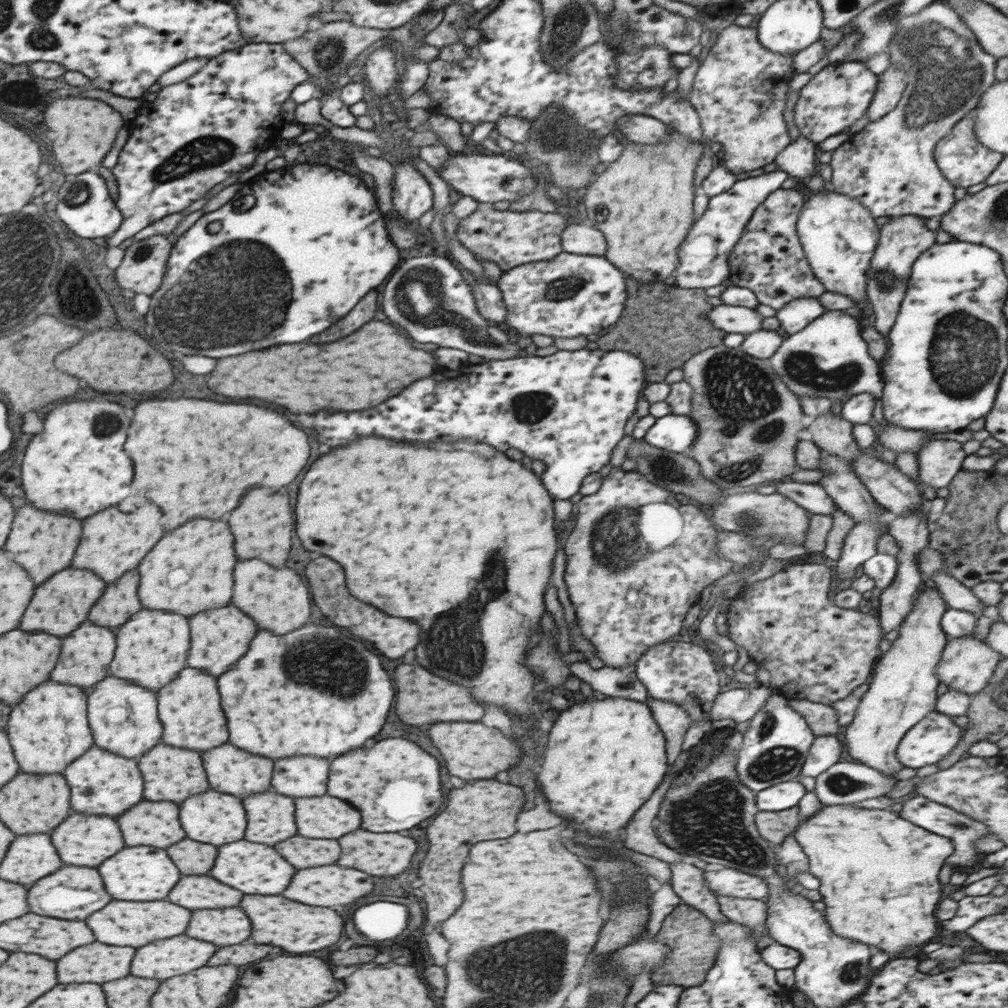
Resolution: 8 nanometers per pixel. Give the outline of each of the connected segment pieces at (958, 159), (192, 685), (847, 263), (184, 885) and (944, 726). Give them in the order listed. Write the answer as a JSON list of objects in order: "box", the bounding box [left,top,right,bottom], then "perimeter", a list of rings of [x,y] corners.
[{"box":[934,108,1004,188],"perimeter":[[[975,108],[961,118],[948,136],[945,136],[934,151],[934,158],[942,174],[956,187],[968,188],[980,184],[994,172],[1004,155],[982,146],[974,132]]]},{"box":[156,667,228,753],"perimeter":[[[186,667],[178,673],[176,679],[166,687],[156,692],[160,701],[160,713],[162,724],[165,724],[164,741],[174,748],[187,748],[188,750],[197,750],[202,753],[211,748],[222,746],[228,742],[228,728],[226,728],[226,716],[222,712],[221,698],[218,696],[219,690],[216,686],[216,676],[210,676],[204,673],[200,668]]]},{"box":[797,190,880,309],"perimeter":[[[834,190],[810,191],[797,220],[797,235],[807,261],[827,291],[855,300],[862,309],[868,304],[867,272],[879,241],[880,229],[871,210],[854,198]]]},{"box":[167,875,242,911],"perimeter":[[[181,875],[177,887],[167,899],[192,911],[238,907],[242,896],[242,891],[222,884],[222,881],[209,875]]]},{"box":[896,710,965,769],"perimeter":[[[936,710],[929,712],[901,738],[896,758],[904,767],[914,769],[941,762],[957,748],[965,734],[952,718]]]}]

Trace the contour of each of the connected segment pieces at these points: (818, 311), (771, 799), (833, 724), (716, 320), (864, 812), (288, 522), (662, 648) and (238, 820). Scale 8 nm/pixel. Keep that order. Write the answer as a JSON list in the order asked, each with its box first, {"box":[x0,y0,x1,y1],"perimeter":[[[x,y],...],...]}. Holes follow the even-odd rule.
[{"box":[776,297,825,335],"perimeter":[[[817,297],[799,298],[787,302],[776,311],[776,318],[786,332],[791,335],[800,332],[813,320],[825,313],[825,308],[819,303]]]},{"box":[757,779,806,812],"perimeter":[[[797,779],[779,781],[778,784],[757,792],[758,810],[778,812],[792,808],[806,793],[806,787]]]},{"box":[787,699,840,737],"perimeter":[[[796,699],[787,700],[787,704],[804,717],[816,737],[836,735],[840,730],[836,709],[830,705]]]},{"box":[707,303,763,335],"perimeter":[[[724,303],[712,307],[707,319],[724,332],[744,335],[759,331],[763,321],[756,309]]]},{"box":[793,805,954,954],"perimeter":[[[825,805],[816,814],[811,817],[803,818],[797,829],[793,832],[797,843],[803,848],[804,854],[808,857],[809,873],[820,880],[818,891],[822,895],[821,901],[824,902],[826,910],[824,918],[833,928],[833,931],[842,938],[850,940],[858,940],[870,946],[878,946],[880,950],[888,952],[888,954],[896,954],[902,952],[910,946],[918,946],[918,944],[926,944],[928,940],[932,940],[936,936],[936,918],[934,918],[934,910],[940,902],[940,882],[938,882],[938,872],[942,865],[947,862],[947,858],[954,852],[954,845],[951,839],[945,836],[938,836],[933,832],[926,832],[924,828],[918,828],[916,824],[910,824],[909,820],[904,820],[899,813],[886,809],[866,809],[854,807],[852,805]]]},{"box":[228,488,296,568],"perimeter":[[[256,488],[254,492],[250,492],[250,496],[246,496],[246,500],[242,500],[242,508],[238,508],[238,512],[230,512],[228,520],[230,520],[230,528],[234,528],[234,536],[238,536],[238,560],[260,558],[276,568],[282,568],[286,564],[292,548],[290,544],[296,524],[294,510],[288,504],[288,496],[268,494],[264,488]],[[244,504],[250,510],[248,516],[252,518],[244,518]],[[266,512],[270,518],[262,518],[266,516]]]},{"box":[633,641,724,720],"perimeter":[[[666,641],[651,646],[639,656],[633,671],[647,688],[650,699],[672,701],[682,705],[695,720],[710,719],[712,703],[724,682],[722,672],[712,661],[711,648],[704,649],[692,642]]]},{"box":[179,789,248,847],"perimeter":[[[207,789],[181,802],[179,808],[181,825],[187,838],[217,847],[245,838],[248,816],[243,801],[237,796]]]}]

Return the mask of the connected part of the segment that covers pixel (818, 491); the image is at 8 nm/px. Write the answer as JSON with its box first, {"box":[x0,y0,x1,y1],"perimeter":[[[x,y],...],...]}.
{"box":[776,483,836,515],"perimeter":[[[780,483],[776,492],[787,496],[792,502],[812,514],[832,515],[836,504],[820,483]]]}

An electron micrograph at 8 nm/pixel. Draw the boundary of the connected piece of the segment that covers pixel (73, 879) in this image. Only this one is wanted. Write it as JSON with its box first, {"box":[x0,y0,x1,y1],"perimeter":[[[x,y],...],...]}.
{"box":[28,864,114,921],"perimeter":[[[65,864],[38,884],[28,888],[29,912],[62,920],[85,921],[90,915],[104,909],[114,898],[105,888],[104,878],[96,868]]]}

